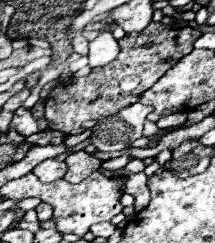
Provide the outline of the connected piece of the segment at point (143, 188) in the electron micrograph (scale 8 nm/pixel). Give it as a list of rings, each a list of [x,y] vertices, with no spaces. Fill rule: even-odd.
[[[120,168],[120,170],[114,172],[114,178],[122,184],[125,193],[129,193],[134,197],[134,207],[137,213],[148,206],[151,195],[147,186],[148,177],[144,172],[132,174],[126,168]]]

